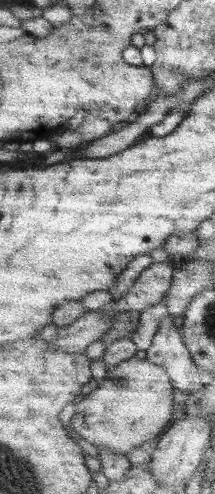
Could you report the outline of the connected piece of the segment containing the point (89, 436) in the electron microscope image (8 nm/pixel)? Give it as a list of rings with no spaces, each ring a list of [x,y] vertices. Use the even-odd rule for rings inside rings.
[[[134,357],[120,363],[114,370],[108,371],[106,378],[94,392],[77,405],[73,417],[73,428],[96,447],[108,447],[113,451],[127,454],[135,448],[161,435],[175,416],[174,379],[166,367],[153,363],[148,358]]]

